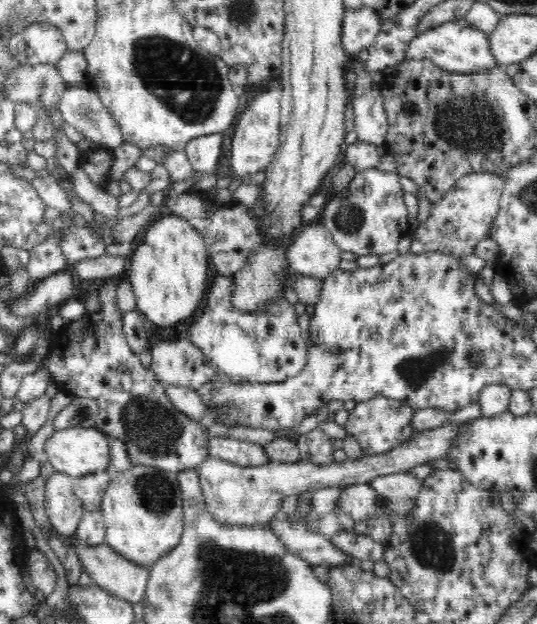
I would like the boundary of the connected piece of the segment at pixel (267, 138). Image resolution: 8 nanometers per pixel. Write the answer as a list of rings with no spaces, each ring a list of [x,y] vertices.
[[[279,80],[268,81],[269,89],[255,96],[236,120],[231,143],[231,165],[233,174],[238,178],[249,177],[271,163],[280,144],[282,86]]]

